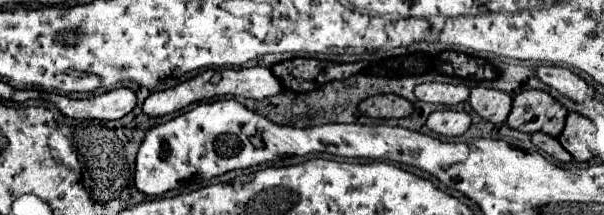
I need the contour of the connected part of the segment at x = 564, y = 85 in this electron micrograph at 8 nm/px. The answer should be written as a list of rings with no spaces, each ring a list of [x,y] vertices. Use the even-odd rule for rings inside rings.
[[[541,66],[535,68],[535,76],[545,82],[547,86],[559,90],[563,96],[567,96],[573,102],[583,102],[587,98],[587,84],[583,78],[573,74],[567,68],[559,66]]]

